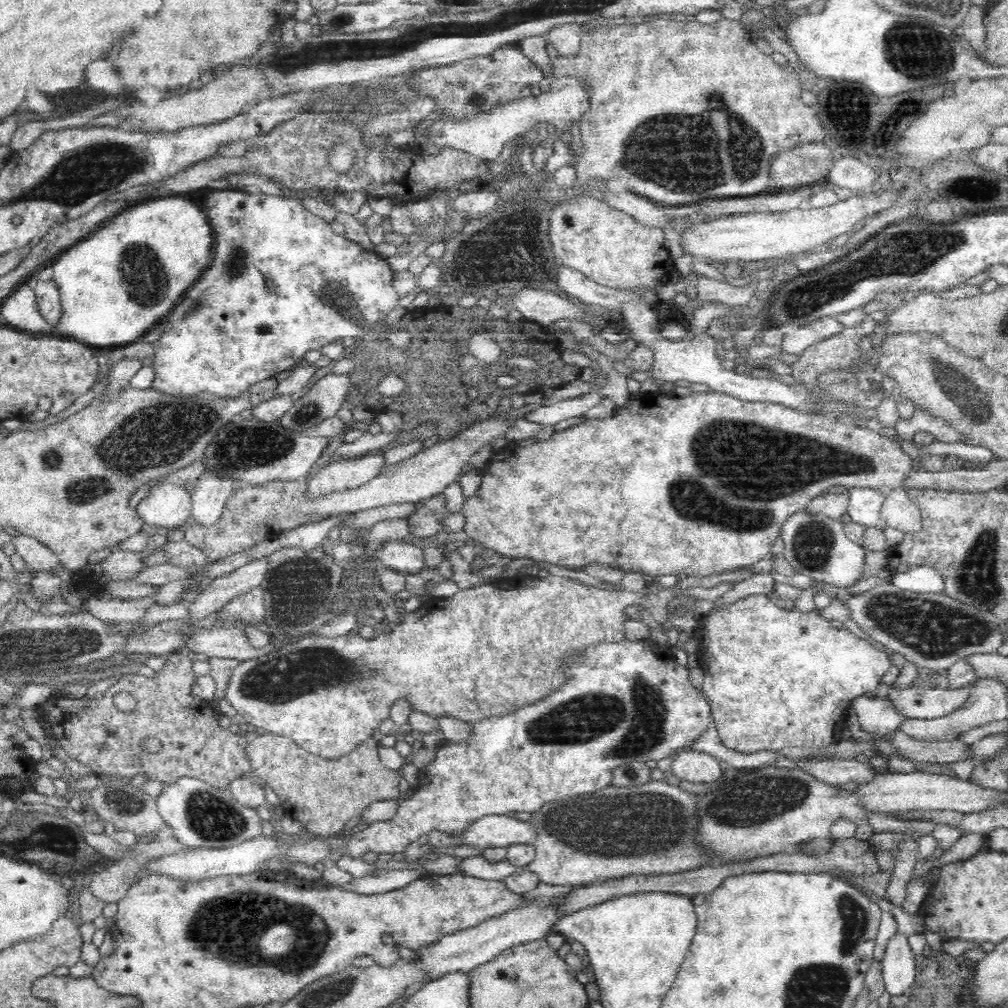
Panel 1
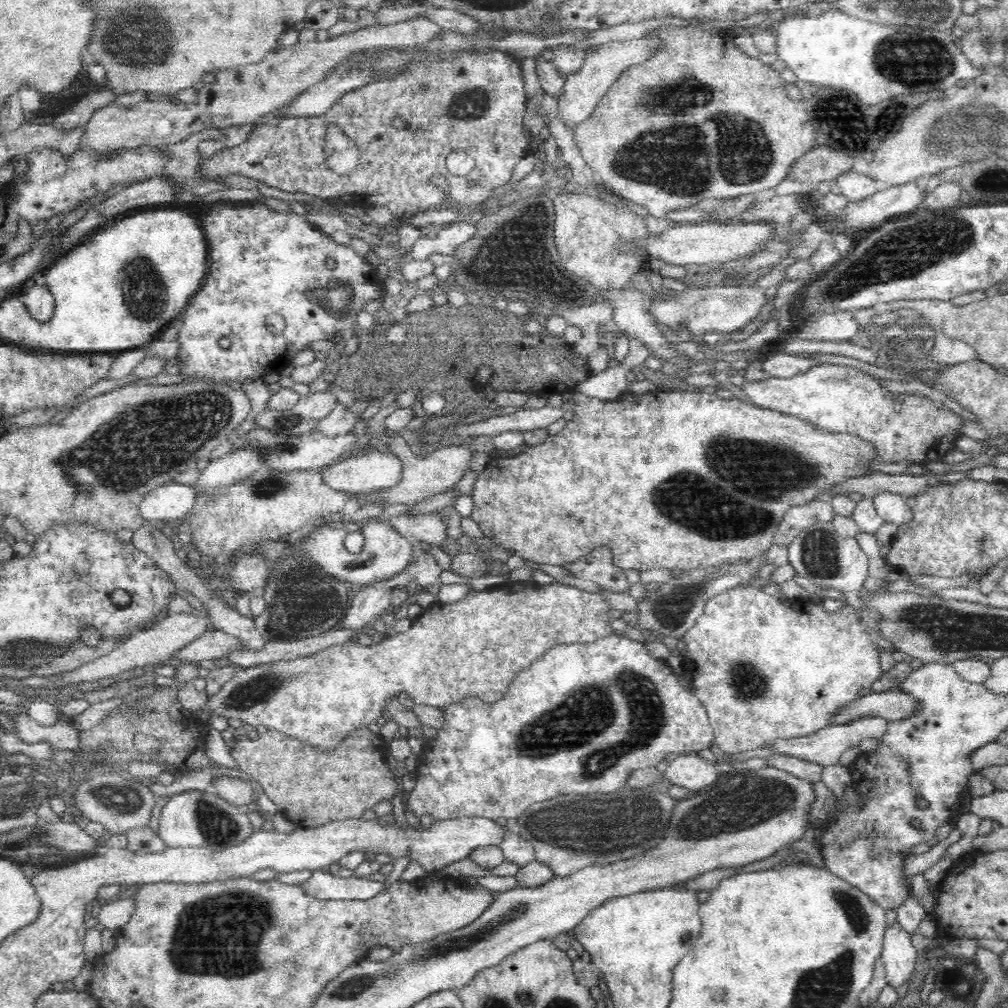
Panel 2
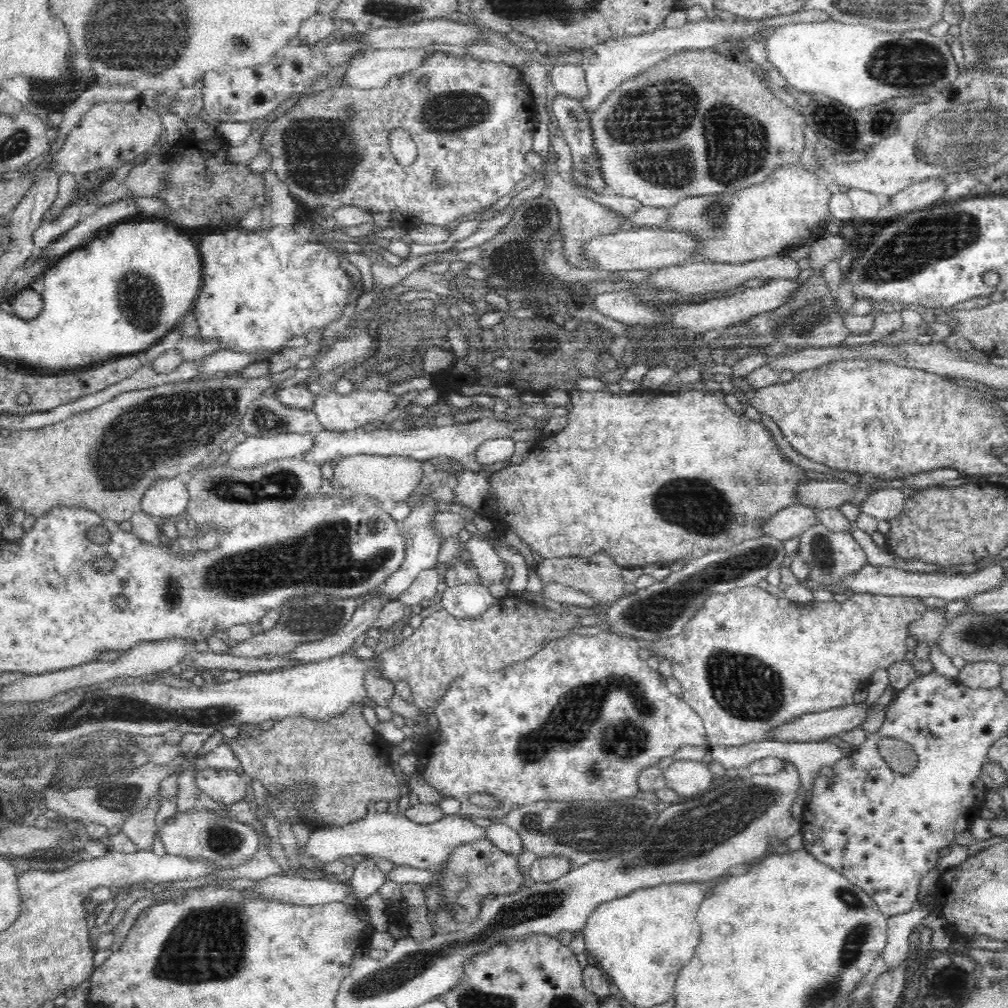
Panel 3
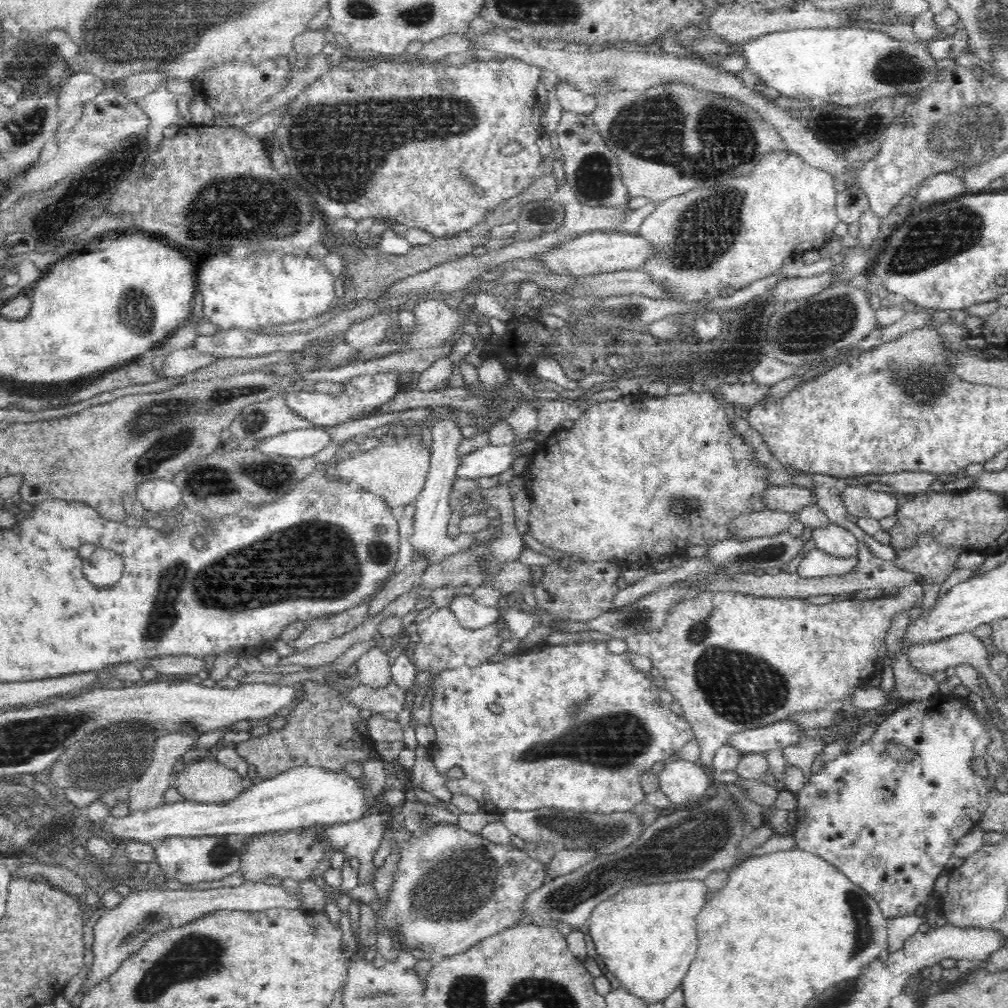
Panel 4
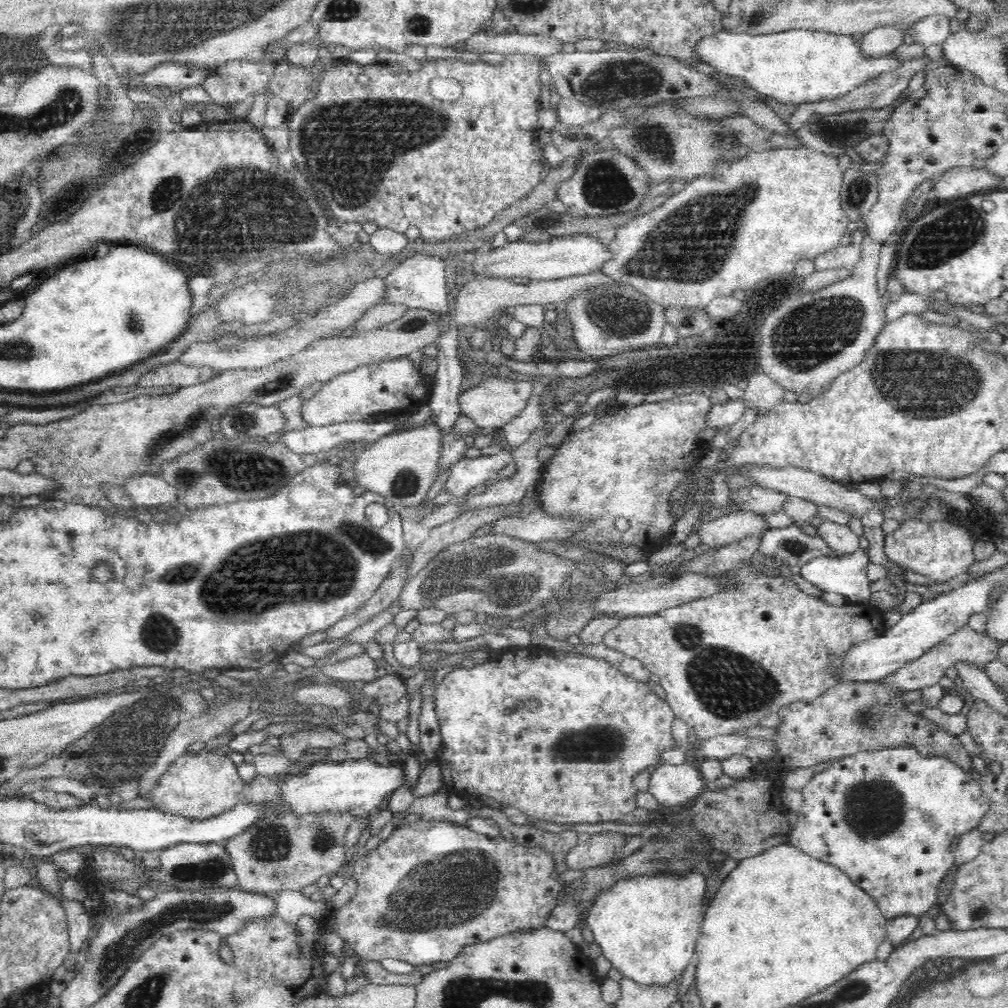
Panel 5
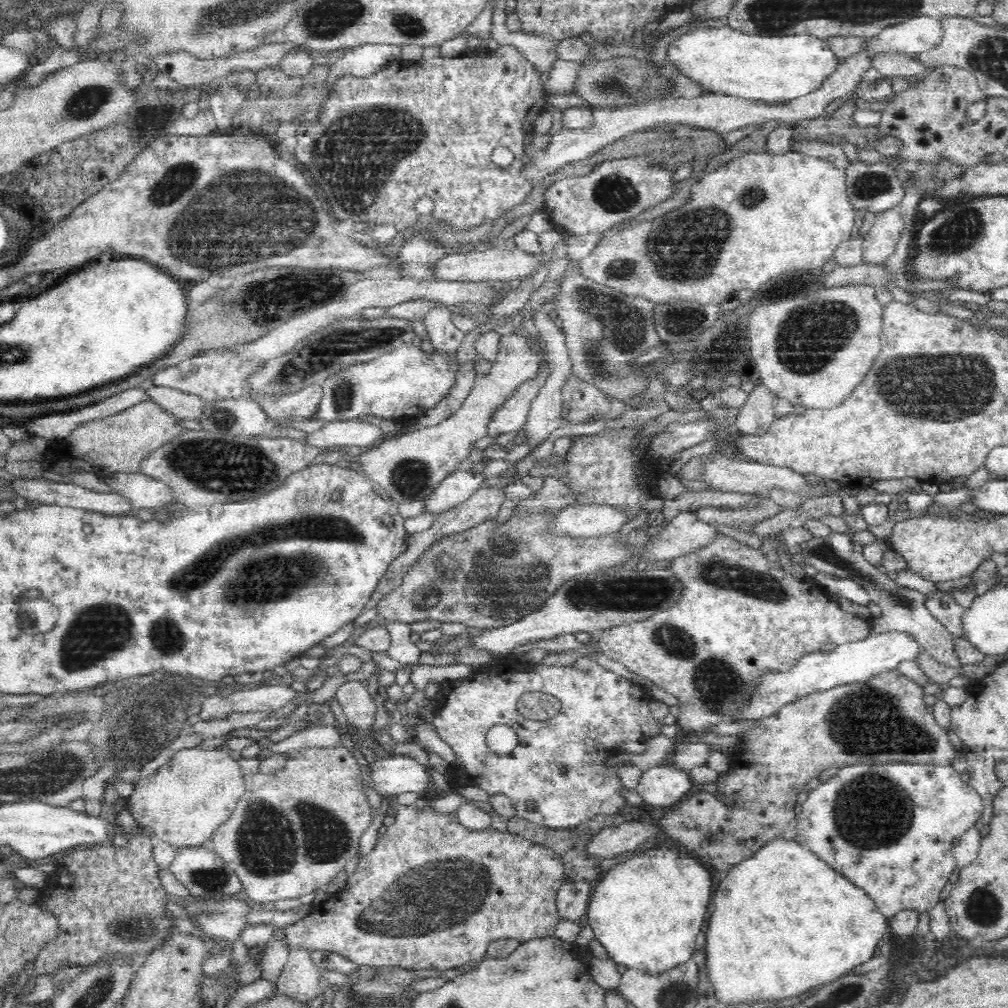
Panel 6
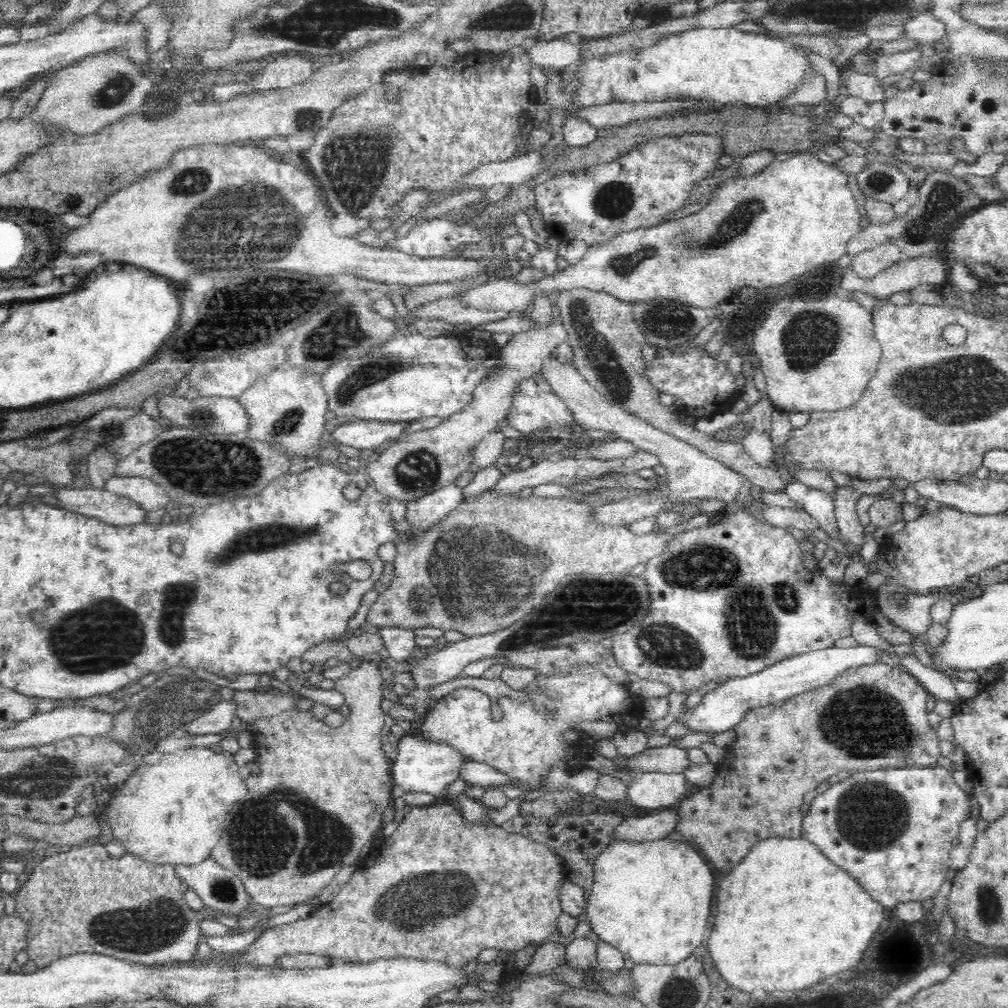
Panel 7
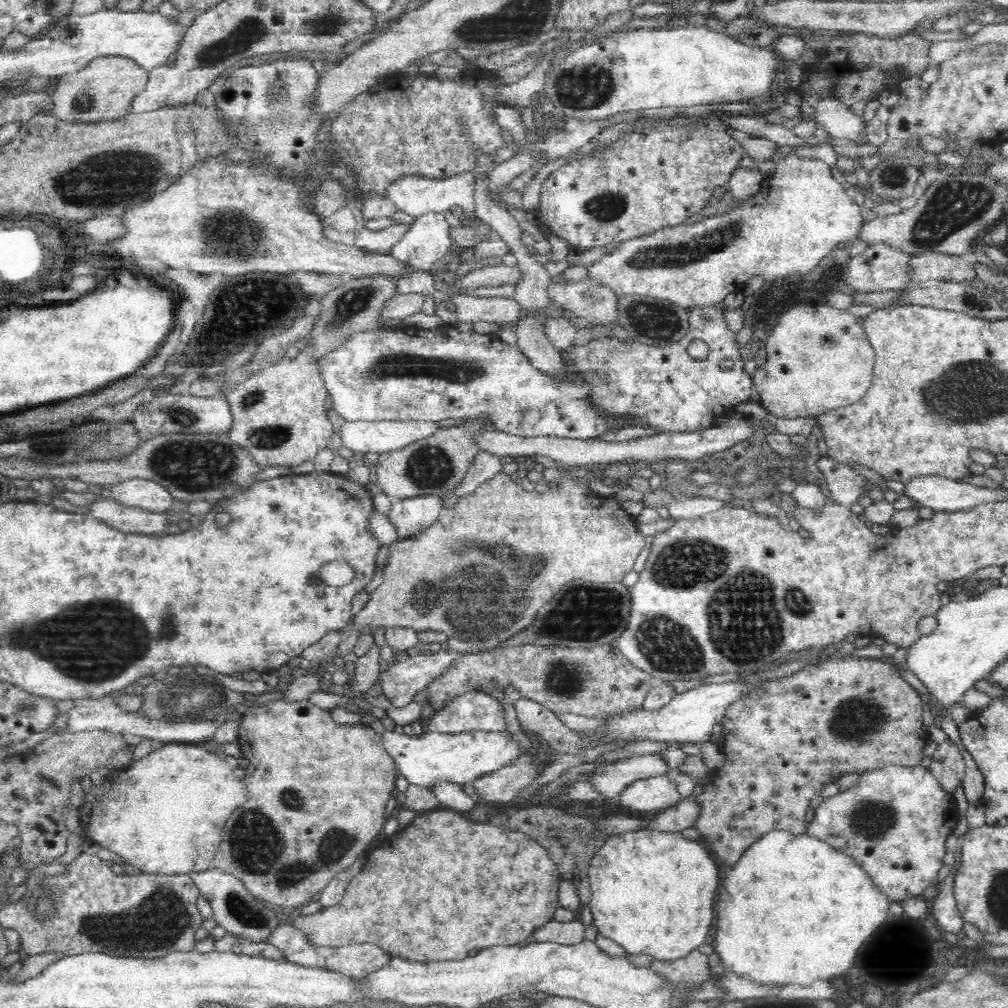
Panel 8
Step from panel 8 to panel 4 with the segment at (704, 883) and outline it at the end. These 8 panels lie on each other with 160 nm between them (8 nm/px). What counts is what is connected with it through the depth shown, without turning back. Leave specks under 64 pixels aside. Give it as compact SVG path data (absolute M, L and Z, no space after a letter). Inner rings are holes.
M700 879L630 886L600 902L585 923L588 924L588 933L593 938L597 954L602 956L608 970L621 981L621 986L648 1002L658 1002L670 996L689 971L698 948L696 916L704 904L706 886Z

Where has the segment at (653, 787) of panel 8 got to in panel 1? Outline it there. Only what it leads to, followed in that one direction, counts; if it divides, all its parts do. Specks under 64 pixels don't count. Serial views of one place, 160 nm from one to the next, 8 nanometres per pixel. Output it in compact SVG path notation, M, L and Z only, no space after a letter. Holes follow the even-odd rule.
M682 750L674 755L671 771L681 781L711 784L722 776L720 761L694 750Z

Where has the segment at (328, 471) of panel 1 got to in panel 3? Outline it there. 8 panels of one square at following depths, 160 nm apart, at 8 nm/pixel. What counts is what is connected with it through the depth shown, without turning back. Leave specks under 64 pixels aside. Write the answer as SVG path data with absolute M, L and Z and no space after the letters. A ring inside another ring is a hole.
M410 454L394 455L354 455L341 457L333 462L333 478L339 488L356 488L366 492L367 496L377 499L380 503L386 501L404 502L408 500L418 484L422 482L424 470L422 461L412 458Z

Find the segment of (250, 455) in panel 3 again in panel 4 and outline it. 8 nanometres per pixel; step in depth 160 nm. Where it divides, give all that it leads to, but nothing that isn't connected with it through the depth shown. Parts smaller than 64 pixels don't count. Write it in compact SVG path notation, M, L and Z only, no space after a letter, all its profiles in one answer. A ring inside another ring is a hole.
M313 427L283 432L265 439L256 447L267 451L268 454L304 458L304 456L316 455L330 442L332 442L332 436L324 427Z

